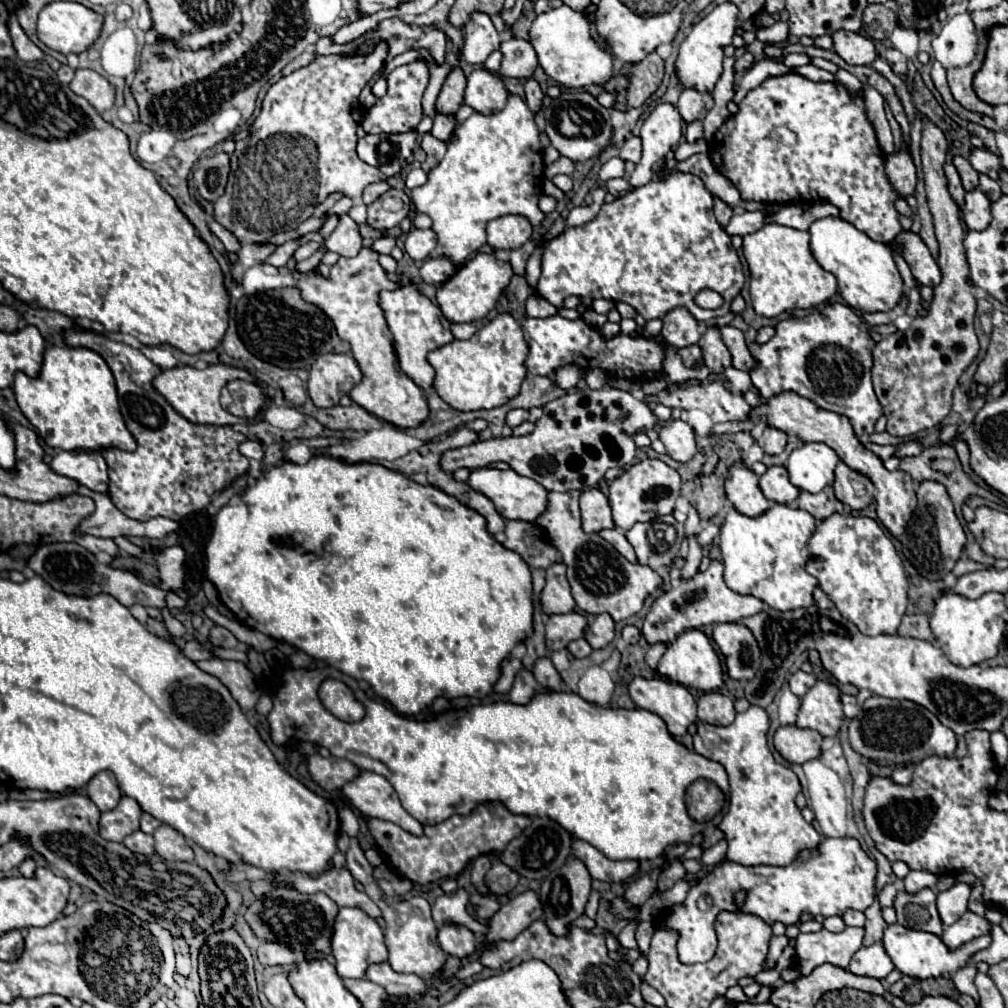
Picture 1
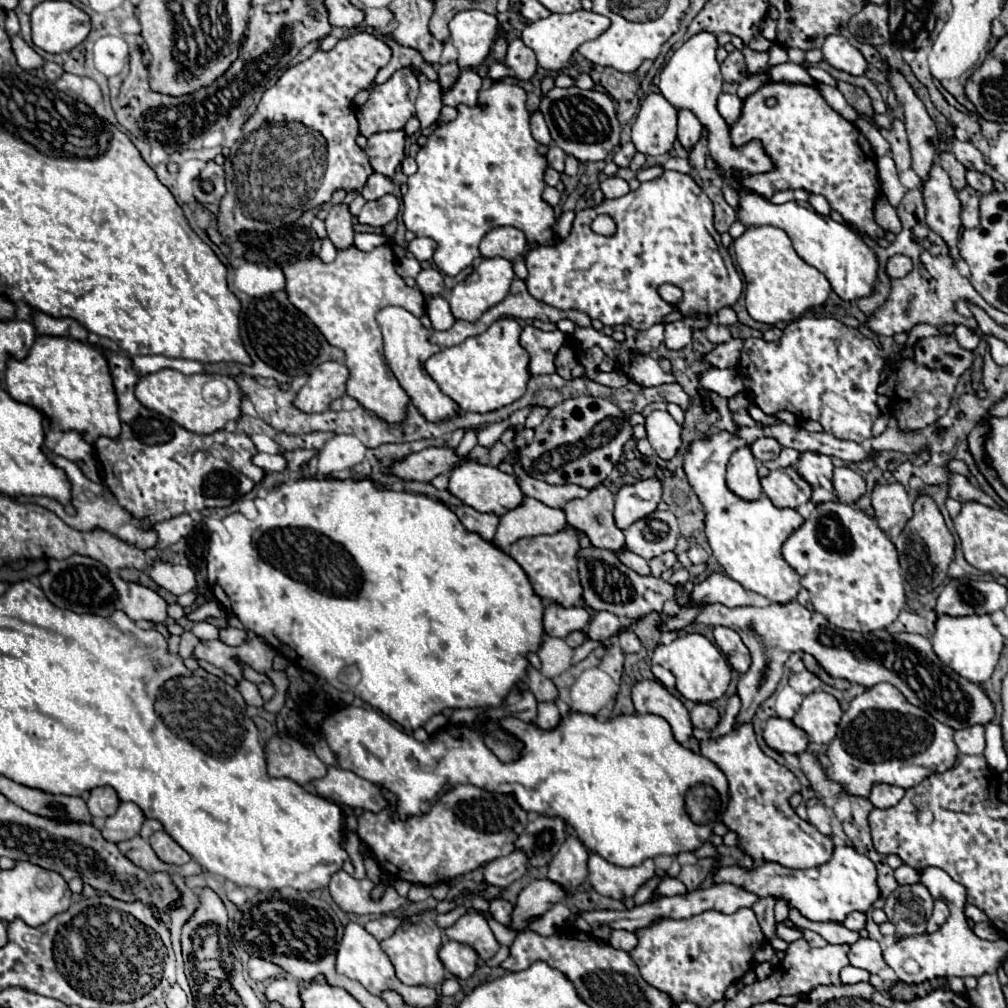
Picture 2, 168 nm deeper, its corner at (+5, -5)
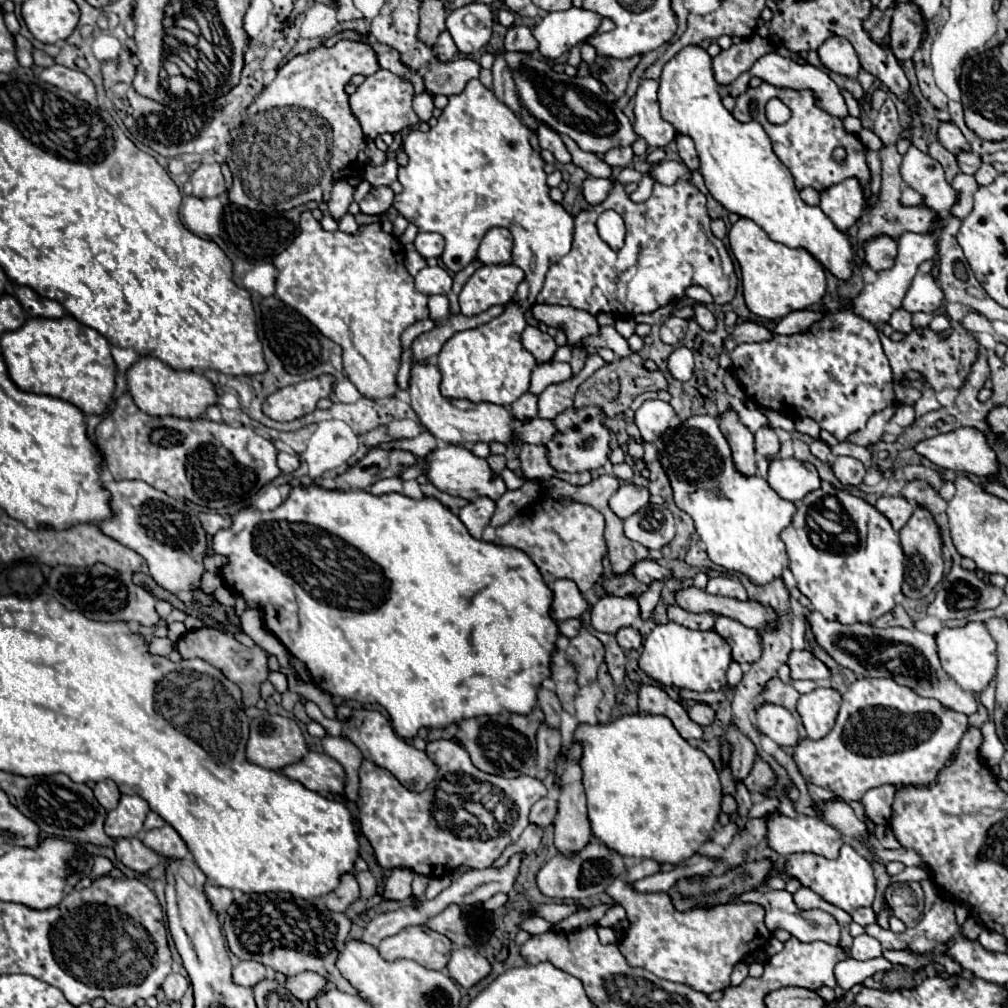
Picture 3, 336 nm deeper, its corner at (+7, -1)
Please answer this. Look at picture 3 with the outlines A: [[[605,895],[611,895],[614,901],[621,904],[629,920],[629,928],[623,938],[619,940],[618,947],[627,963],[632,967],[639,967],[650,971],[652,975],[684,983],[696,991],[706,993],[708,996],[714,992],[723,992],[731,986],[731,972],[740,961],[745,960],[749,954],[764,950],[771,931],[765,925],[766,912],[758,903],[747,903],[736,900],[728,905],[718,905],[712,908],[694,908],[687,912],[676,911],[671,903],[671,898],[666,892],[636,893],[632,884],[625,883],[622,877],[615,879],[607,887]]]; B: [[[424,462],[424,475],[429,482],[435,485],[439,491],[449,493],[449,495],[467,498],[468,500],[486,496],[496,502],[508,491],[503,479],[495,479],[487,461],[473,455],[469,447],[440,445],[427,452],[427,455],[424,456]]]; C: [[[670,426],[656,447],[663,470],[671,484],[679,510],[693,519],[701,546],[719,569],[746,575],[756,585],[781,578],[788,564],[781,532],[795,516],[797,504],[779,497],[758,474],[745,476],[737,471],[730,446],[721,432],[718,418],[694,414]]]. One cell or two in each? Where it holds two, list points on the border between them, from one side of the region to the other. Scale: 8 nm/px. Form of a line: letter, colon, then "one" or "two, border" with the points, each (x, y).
A: one
B: one
C: one

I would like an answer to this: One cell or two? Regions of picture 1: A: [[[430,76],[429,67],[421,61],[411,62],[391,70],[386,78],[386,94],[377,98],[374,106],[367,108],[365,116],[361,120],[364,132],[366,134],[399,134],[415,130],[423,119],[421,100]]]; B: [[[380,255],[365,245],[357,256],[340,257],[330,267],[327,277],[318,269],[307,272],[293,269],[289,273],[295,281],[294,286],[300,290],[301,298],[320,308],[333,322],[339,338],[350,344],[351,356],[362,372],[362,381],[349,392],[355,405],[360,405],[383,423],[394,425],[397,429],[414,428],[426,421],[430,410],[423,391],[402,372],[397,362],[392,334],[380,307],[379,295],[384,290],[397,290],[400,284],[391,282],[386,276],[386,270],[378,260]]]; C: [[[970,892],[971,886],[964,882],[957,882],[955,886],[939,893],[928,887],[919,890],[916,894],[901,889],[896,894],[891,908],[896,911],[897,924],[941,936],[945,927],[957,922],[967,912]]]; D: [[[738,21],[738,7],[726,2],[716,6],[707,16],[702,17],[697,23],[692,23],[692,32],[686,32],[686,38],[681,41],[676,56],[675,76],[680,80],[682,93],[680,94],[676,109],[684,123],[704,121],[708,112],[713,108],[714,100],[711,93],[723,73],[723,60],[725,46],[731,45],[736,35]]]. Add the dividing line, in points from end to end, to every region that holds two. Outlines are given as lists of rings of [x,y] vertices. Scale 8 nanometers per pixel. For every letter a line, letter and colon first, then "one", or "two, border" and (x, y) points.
A: one
B: one
C: two, border (937, 893), (935, 899), (936, 909), (939, 920), (944, 927)
D: two, border (684, 89), (692, 87), (701, 93), (710, 93)

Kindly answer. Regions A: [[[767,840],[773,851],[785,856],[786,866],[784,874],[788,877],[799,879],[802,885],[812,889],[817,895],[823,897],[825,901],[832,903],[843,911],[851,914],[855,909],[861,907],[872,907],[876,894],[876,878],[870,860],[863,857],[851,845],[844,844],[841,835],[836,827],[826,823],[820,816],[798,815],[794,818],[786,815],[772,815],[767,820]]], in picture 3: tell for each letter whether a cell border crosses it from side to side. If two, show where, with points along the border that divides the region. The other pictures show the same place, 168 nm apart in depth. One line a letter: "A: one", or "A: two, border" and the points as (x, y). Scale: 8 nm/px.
A: two, border (844, 844), (838, 854), (831, 859), (814, 852), (795, 852), (786, 858)

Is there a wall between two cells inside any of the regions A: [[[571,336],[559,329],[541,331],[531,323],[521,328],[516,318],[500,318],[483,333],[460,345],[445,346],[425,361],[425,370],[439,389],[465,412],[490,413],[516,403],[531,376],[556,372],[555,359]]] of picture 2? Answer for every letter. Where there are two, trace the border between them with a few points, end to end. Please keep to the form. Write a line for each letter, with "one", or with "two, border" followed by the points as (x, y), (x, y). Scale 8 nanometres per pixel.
A: two, border (522, 329), (518, 340), (520, 346), (528, 355), (527, 370), (532, 375)

